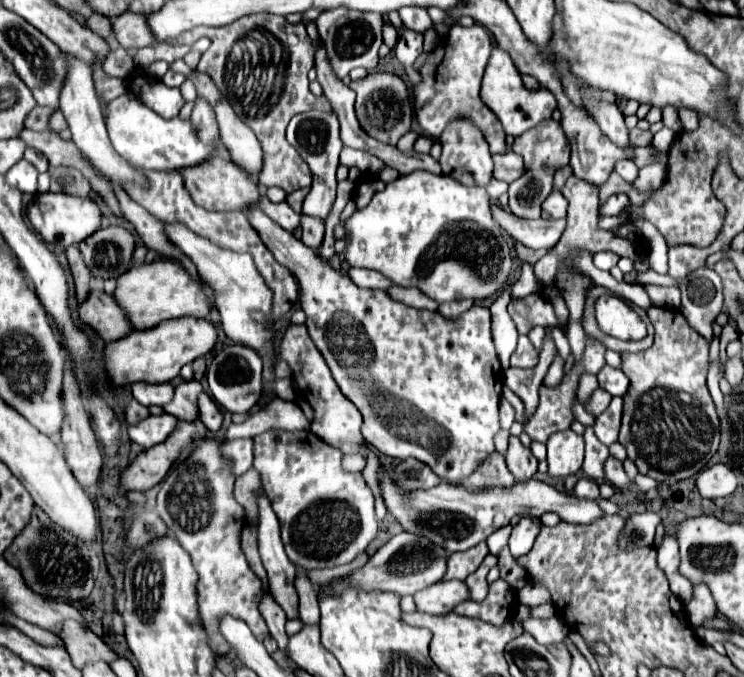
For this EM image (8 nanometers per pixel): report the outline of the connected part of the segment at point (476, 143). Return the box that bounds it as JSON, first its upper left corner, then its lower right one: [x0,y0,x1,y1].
[439,122,493,188]

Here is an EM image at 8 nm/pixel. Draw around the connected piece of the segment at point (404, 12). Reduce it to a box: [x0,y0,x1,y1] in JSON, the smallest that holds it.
[399,6,433,32]

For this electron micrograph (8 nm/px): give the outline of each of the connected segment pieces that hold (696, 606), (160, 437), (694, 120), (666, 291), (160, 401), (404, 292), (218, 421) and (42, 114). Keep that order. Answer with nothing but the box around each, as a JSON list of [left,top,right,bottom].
[[687,584,717,626],[127,414,177,448],[679,110,699,132],[645,284,681,310],[131,382,173,406],[387,286,437,310],[199,392,223,432],[25,106,55,132]]

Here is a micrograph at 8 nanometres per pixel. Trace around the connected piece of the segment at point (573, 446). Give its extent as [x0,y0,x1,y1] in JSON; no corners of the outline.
[547,430,585,478]

